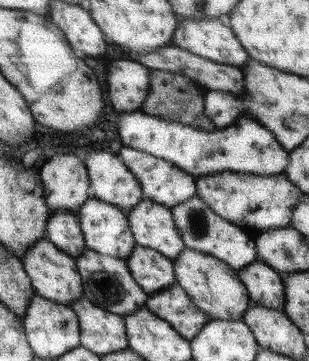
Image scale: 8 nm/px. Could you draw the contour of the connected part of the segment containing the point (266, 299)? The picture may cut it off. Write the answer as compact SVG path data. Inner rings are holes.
M257 260L236 272L240 283L247 290L251 303L274 310L283 310L284 287L272 268Z

